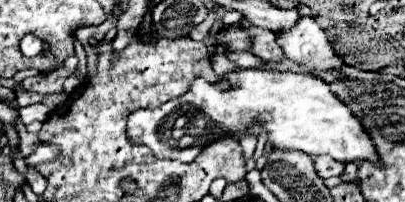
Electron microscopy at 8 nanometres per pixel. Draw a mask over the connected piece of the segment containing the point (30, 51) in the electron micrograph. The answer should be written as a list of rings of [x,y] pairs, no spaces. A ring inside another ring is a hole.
[[[32,34],[24,36],[20,41],[20,50],[27,57],[34,57],[42,51],[42,43]]]

